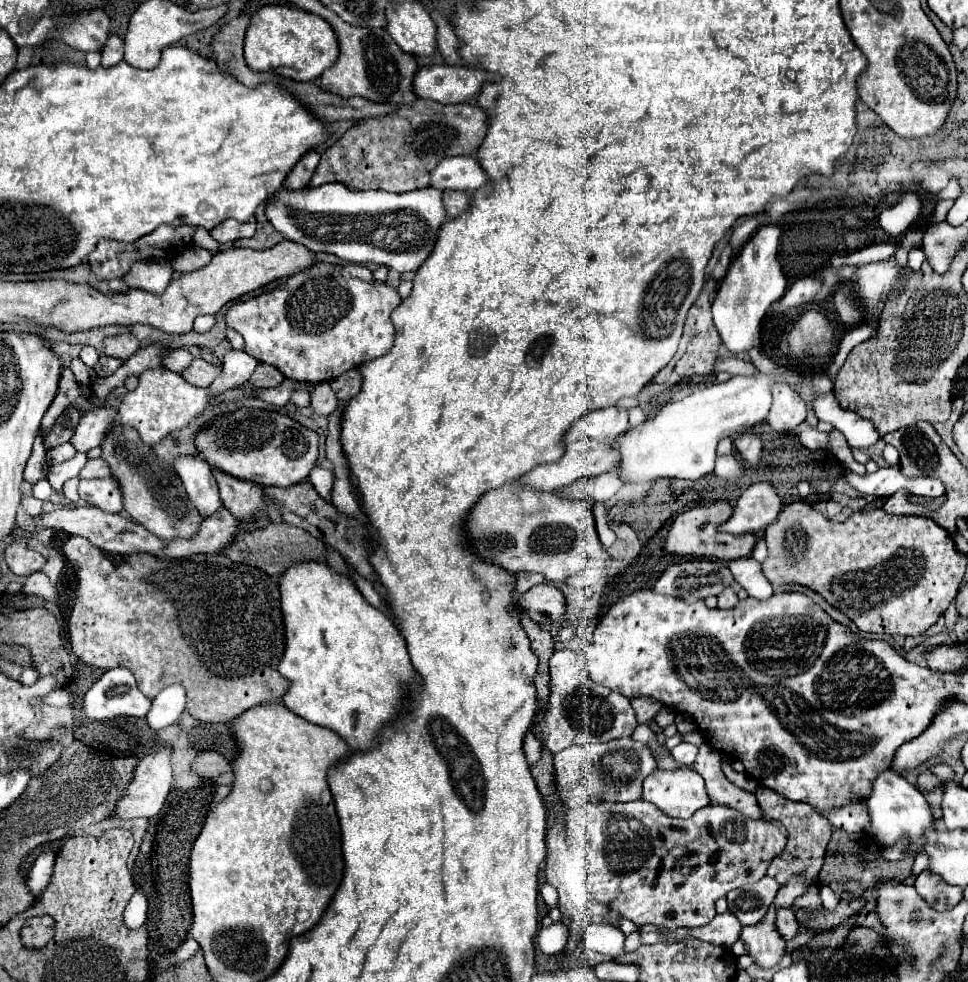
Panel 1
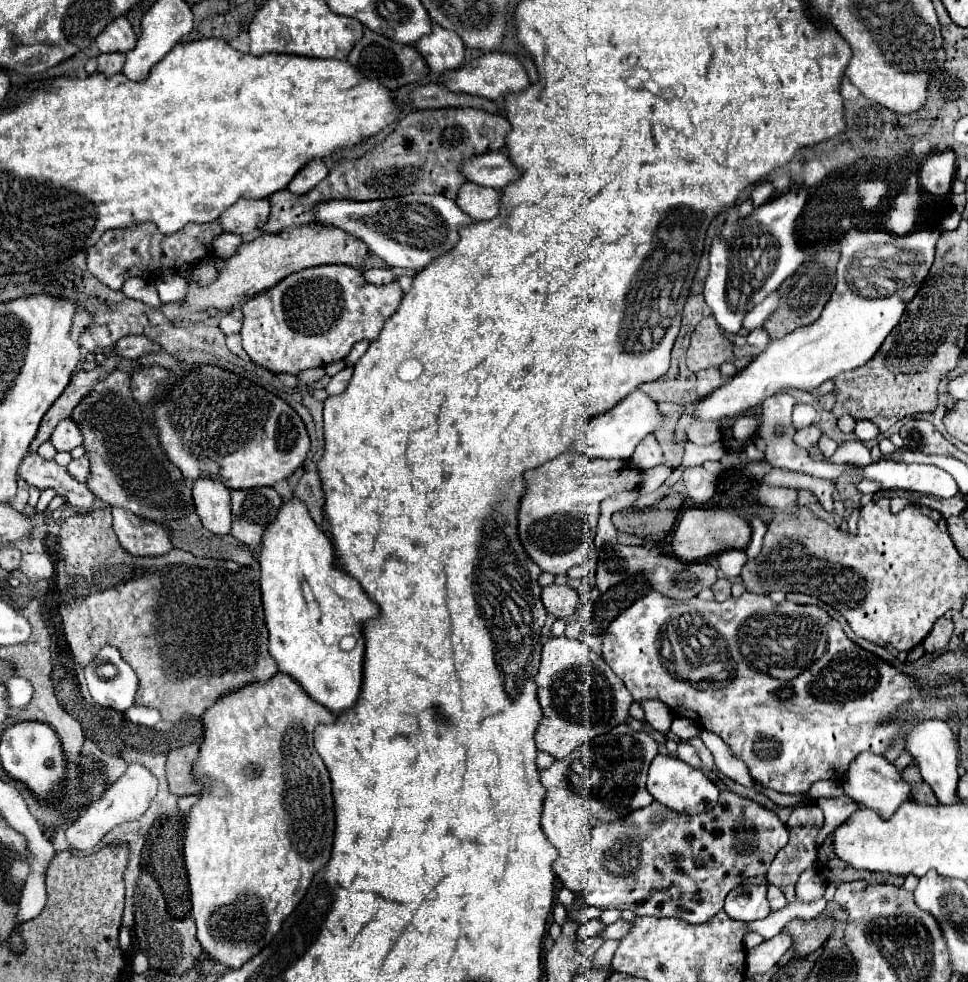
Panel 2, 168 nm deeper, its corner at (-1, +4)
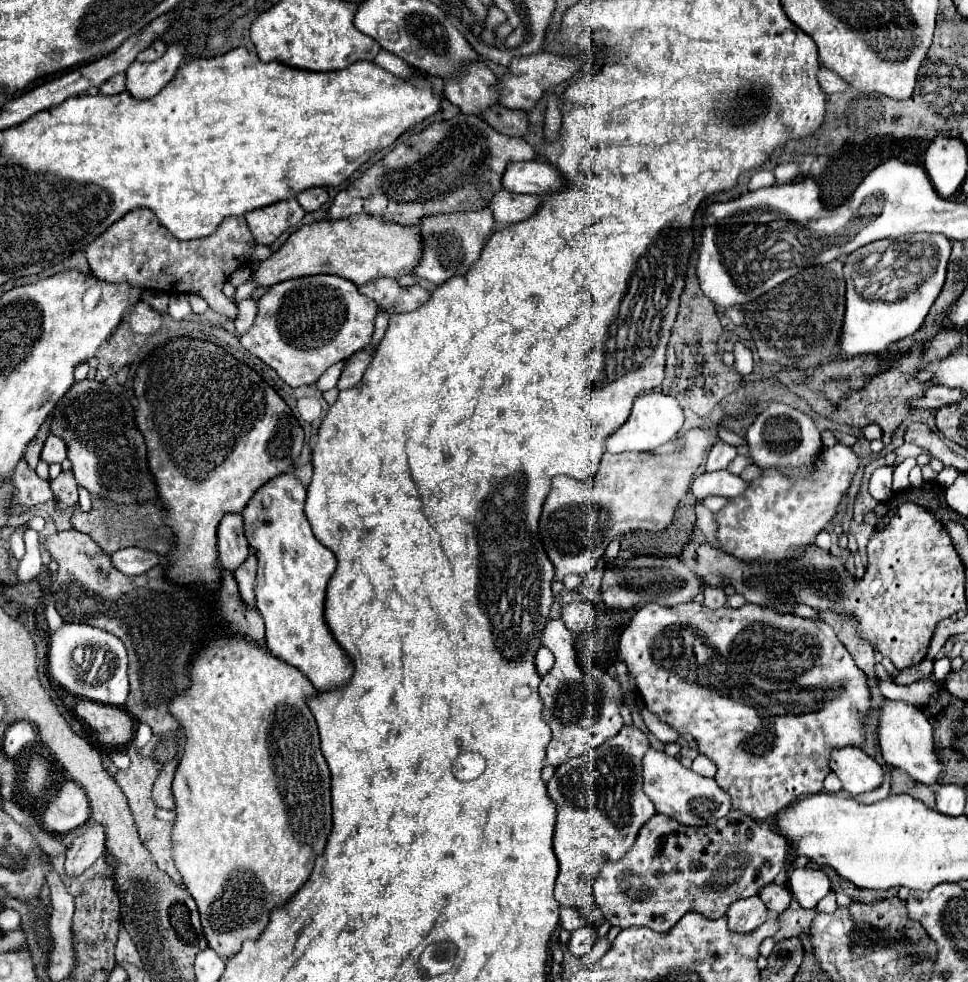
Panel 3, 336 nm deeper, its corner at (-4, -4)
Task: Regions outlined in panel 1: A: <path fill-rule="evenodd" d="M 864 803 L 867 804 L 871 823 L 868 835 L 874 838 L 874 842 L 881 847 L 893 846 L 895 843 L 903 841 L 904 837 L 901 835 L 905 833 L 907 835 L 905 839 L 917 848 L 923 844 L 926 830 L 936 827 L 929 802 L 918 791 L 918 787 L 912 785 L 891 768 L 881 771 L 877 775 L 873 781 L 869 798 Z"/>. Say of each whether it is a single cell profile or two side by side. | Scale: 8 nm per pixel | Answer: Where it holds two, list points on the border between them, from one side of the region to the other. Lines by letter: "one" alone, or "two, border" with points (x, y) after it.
A: one

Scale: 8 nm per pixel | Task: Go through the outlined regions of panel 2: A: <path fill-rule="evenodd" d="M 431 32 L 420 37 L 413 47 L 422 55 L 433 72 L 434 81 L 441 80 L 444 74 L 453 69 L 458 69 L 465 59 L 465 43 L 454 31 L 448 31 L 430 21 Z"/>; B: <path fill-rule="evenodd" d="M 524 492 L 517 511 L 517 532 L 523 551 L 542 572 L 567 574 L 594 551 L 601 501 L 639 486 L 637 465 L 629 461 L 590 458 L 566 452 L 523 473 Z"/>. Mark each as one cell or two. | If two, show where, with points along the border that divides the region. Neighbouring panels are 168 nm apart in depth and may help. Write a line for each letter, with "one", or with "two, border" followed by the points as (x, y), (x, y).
A: one
B: one

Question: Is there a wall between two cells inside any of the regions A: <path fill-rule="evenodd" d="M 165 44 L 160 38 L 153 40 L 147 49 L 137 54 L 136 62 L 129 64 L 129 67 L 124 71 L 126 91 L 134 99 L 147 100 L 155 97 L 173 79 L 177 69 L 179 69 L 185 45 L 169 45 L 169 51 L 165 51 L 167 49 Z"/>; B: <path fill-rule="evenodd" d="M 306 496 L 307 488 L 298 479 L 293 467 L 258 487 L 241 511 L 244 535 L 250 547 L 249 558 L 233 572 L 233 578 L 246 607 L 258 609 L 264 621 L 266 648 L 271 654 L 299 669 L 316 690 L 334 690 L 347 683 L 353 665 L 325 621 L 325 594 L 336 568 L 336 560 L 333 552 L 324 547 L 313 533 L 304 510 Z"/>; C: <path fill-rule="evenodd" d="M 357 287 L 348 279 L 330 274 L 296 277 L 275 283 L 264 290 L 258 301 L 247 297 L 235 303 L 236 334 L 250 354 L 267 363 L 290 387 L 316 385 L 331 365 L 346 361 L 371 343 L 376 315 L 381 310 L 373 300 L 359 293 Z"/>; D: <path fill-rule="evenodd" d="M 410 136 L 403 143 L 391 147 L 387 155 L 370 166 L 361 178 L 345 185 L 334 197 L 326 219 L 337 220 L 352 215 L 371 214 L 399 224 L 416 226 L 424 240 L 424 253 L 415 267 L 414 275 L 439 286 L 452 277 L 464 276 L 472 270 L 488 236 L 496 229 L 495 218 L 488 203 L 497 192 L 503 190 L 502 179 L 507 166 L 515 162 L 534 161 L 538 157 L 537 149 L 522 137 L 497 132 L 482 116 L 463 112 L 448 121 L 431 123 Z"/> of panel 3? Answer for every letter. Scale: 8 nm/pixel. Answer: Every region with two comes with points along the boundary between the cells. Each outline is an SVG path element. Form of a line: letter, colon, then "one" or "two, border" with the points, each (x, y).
A: two, border (165, 51), (159, 58), (154, 60), (136, 62)
B: two, border (250, 550), (253, 551), (256, 557), (255, 578), (253, 580), (256, 607)
C: two, border (257, 301), (253, 322), (240, 336)
D: two, border (487, 206), (467, 213), (445, 213), (426, 217), (416, 226)

